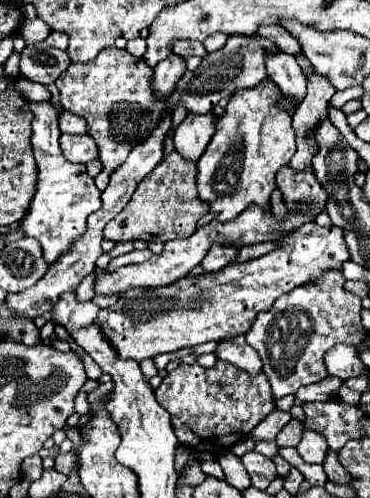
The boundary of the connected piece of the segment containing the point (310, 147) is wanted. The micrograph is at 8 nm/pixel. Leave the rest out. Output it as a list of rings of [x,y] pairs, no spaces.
[[[313,73],[307,81],[307,97],[299,103],[297,111],[293,113],[293,129],[297,135],[297,151],[291,159],[291,167],[305,171],[311,169],[311,161],[315,157],[317,143],[315,143],[315,127],[321,119],[327,117],[327,105],[337,89],[323,77]]]

